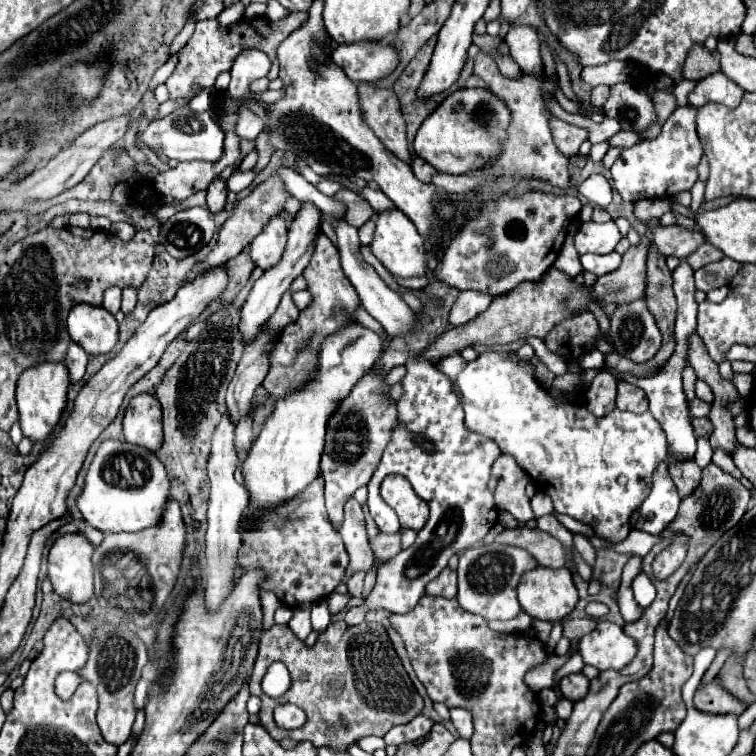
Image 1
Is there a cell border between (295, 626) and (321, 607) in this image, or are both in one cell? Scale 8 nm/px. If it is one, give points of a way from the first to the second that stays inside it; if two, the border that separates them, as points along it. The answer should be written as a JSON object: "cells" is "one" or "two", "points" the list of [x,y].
{"cells":"two","points":[[311,605],[310,615],[313,631]]}

